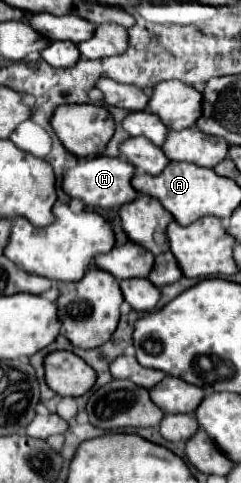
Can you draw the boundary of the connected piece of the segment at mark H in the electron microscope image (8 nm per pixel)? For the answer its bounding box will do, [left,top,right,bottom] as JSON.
[61,156,135,208]

